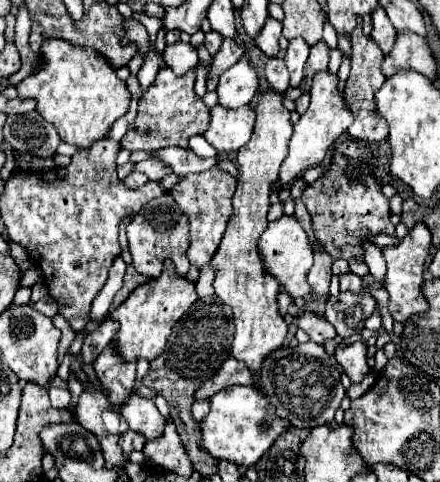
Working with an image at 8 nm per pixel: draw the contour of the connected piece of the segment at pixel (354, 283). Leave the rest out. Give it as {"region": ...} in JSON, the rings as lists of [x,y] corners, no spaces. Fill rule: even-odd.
{"region":[[[347,274],[347,276],[339,276],[339,280],[341,280],[341,290],[345,290],[345,292],[361,292],[361,288],[363,288],[363,282],[361,282],[361,278],[359,276],[355,276],[355,274]]]}

